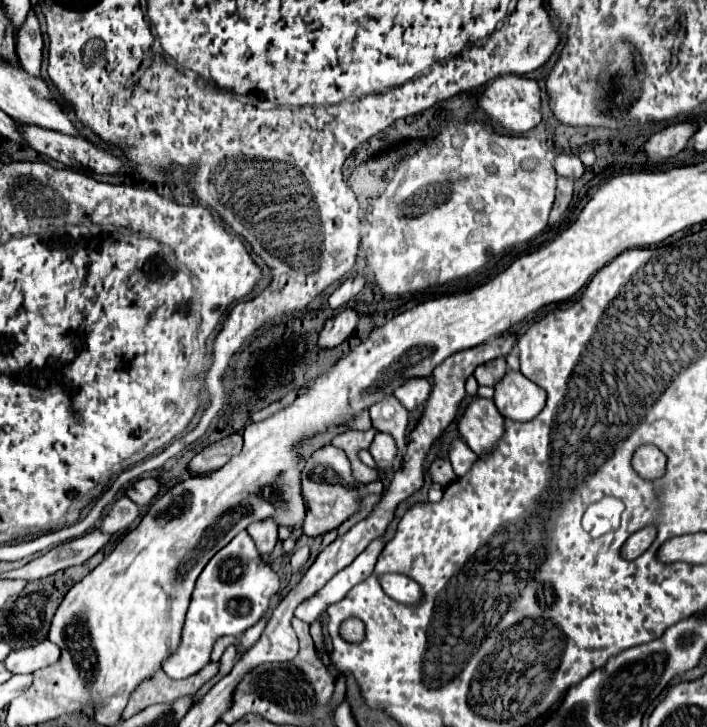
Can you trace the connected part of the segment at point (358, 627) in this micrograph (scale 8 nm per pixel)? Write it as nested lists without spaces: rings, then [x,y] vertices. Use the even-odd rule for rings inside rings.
[[[356,619],[344,621],[342,623],[342,635],[348,641],[362,641],[362,637],[364,637],[364,625],[362,625],[362,621],[356,621]]]

